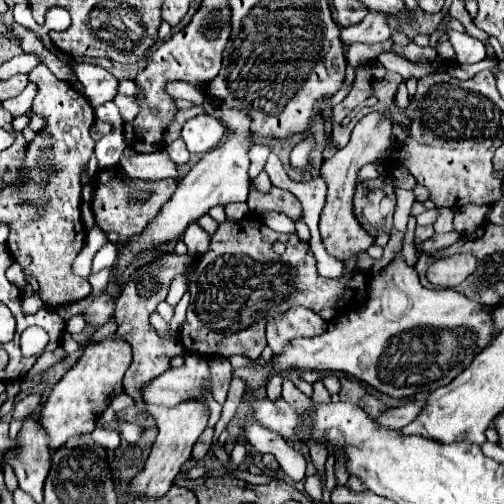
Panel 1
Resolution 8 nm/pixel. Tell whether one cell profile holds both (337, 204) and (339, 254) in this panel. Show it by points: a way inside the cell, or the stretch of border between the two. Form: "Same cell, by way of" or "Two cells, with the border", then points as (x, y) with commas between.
Same cell, by way of (331, 223)

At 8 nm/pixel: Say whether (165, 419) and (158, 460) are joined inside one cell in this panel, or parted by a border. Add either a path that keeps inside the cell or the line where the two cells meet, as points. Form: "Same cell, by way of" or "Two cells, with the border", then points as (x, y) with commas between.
Same cell, by way of (168, 440)

